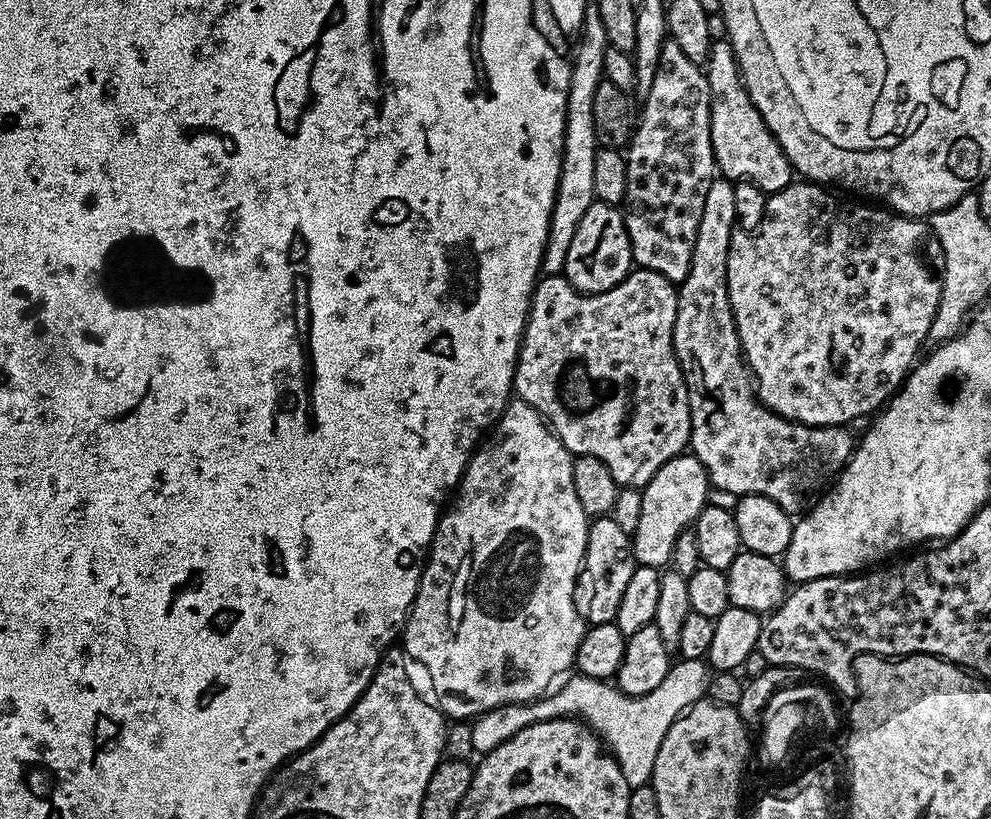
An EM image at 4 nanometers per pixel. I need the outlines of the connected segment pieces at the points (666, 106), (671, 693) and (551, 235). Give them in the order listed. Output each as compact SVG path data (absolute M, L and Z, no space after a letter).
M665 40L662 58L658 58L658 74L654 78L654 86L650 86L650 94L643 97L642 104L644 109L639 109L632 143L626 149L628 173L625 202L622 206L624 224L630 238L633 263L679 284L689 272L702 207L705 206L707 190L710 190L718 172L710 138L710 86L705 69L690 62L690 58L682 54L678 42Z
M677 659L669 667L666 678L662 678L662 686L650 690L650 694L631 696L623 692L621 688L617 688L615 683L572 674L559 685L559 687L561 686L560 689L557 687L555 690L539 697L538 704L541 704L548 711L545 712L547 719L579 718L583 723L587 724L593 733L606 745L612 759L616 761L616 765L622 770L629 789L634 789L651 781L654 762L658 758L658 750L662 746L662 738L666 738L670 726L678 717L684 715L692 705L701 703L705 699L709 679L710 668L704 660Z
M595 6L584 9L584 24L574 45L574 63L568 87L568 121L564 127L564 153L558 178L555 204L552 207L551 226L544 247L541 271L545 275L559 275L566 260L570 241L582 216L595 201L594 154L598 147L594 138L594 90L604 75L604 55L610 47L602 18Z

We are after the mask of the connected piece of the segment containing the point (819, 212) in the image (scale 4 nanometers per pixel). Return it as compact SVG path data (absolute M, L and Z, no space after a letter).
M793 182L786 185L781 192L771 193L764 207L762 222L758 222L758 226L754 226L754 230L749 232L733 231L726 258L730 306L738 330L740 348L744 352L744 361L754 377L756 395L760 397L761 404L765 404L772 412L798 424L809 424L815 428L848 426L851 425L851 420L856 420L859 416L871 417L877 410L883 409L917 363L921 355L920 347L928 340L928 331L934 322L934 314L938 310L942 294L942 272L938 267L942 260L940 243L932 233L932 225L927 219L901 216L884 206L871 208L868 204L839 200L835 194L837 195L825 185L811 182Z

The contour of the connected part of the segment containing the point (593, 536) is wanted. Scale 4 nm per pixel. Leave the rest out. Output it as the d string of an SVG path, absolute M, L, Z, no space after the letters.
M611 515L597 516L589 523L584 563L574 586L574 606L585 625L611 624L618 614L618 602L630 582L630 574L637 568L632 556L630 533L622 530Z

